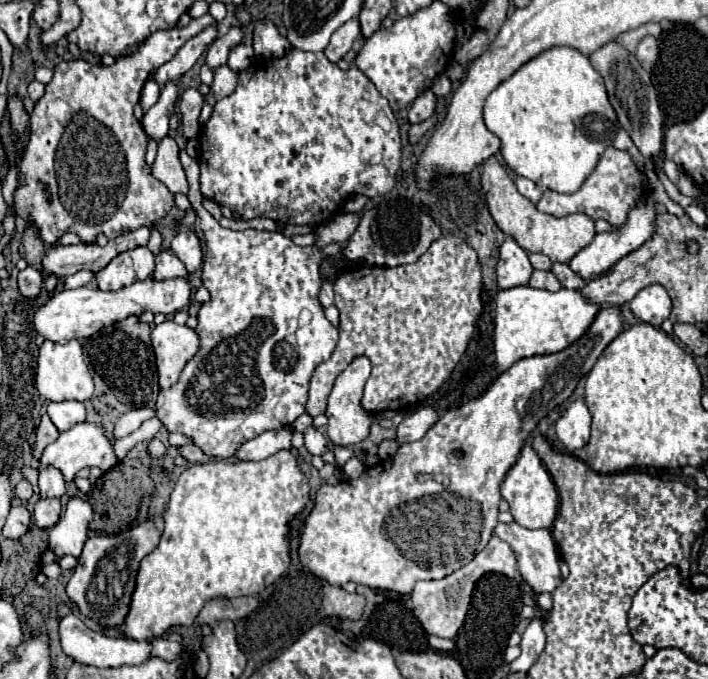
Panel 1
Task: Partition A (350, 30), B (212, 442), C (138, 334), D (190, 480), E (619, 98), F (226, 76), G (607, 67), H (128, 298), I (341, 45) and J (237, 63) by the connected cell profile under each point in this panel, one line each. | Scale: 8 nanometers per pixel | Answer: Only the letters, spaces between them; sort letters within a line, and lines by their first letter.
A I
B
C
D
E G
F
H
J

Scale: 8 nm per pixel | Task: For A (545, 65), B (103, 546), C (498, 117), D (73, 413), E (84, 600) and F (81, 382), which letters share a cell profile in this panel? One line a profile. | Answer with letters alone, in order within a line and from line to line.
A C
B E
D
F

